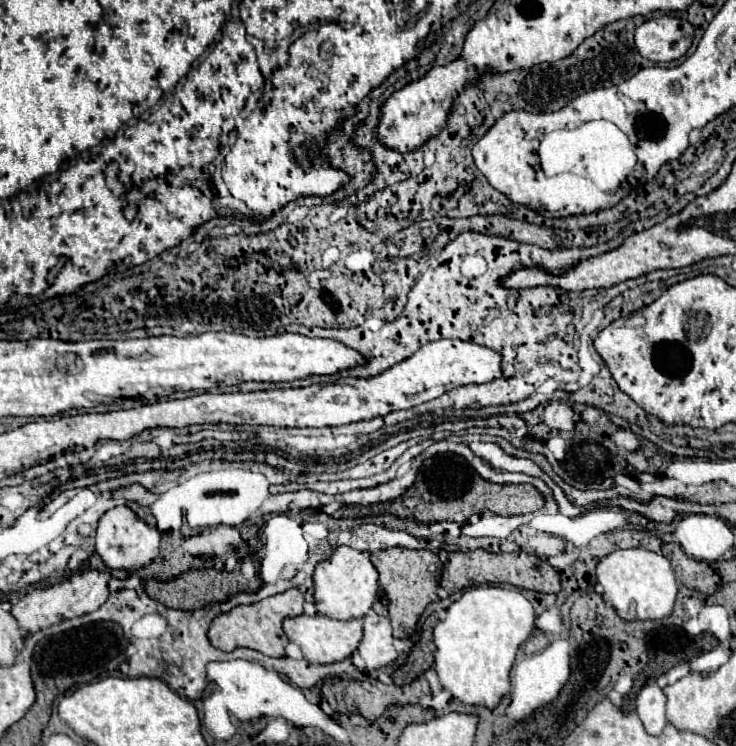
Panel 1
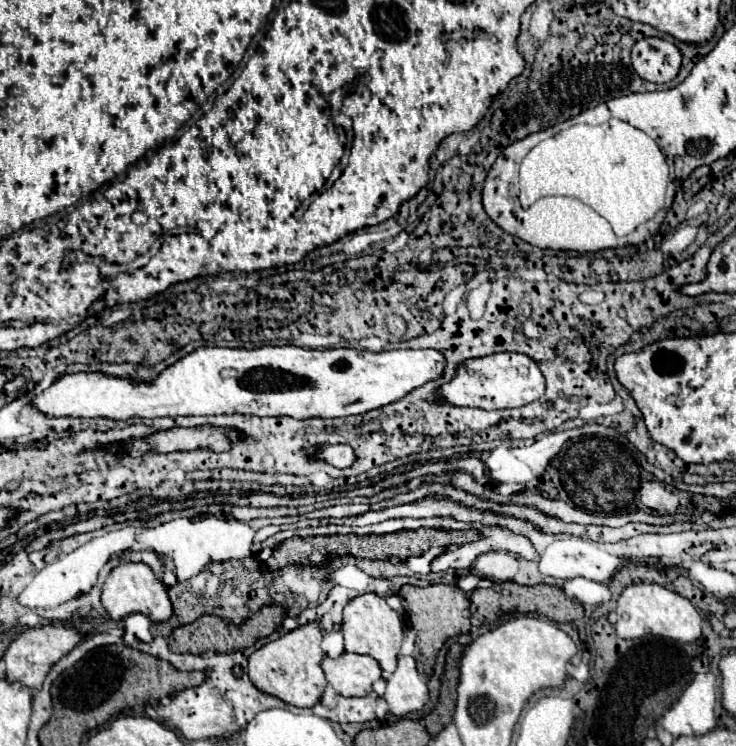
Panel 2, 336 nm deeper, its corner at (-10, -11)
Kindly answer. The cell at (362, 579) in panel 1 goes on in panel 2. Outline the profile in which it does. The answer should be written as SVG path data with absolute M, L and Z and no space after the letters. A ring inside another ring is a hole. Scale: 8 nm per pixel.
M362 593L354 597L344 607L344 621L342 621L342 635L346 651L350 653L364 653L374 657L382 669L394 671L396 669L396 657L400 655L400 645L404 639L404 625L400 615L390 609L384 597L376 593Z

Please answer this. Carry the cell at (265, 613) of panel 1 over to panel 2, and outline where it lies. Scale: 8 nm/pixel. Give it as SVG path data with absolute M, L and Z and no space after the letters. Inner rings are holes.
M310 621L286 635L266 643L248 657L248 677L256 689L276 695L296 707L312 707L326 689L326 677L320 667L324 651L320 647L322 631L316 621Z

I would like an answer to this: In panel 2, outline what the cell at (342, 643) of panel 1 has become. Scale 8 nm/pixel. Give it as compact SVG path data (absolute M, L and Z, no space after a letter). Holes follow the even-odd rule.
M342 653L336 659L328 655L322 661L322 669L326 673L326 681L330 687L344 697L362 697L372 691L372 683L380 679L380 665L370 655L358 653Z

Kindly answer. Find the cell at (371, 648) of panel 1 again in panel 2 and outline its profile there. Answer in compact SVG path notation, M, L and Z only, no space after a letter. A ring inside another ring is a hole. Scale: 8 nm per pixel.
M398 657L398 667L386 679L384 701L390 711L398 717L418 711L429 699L427 676L416 671L416 663L412 657Z

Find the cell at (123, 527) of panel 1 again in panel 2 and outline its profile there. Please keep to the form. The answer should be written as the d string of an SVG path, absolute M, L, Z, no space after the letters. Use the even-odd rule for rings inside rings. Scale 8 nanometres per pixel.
M126 561L114 567L102 587L102 605L108 617L118 619L118 621L130 613L144 613L152 621L166 621L172 615L172 605L170 605L166 585L154 575L154 571L146 563Z

